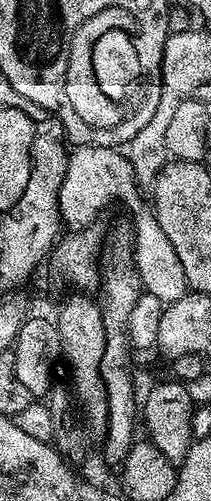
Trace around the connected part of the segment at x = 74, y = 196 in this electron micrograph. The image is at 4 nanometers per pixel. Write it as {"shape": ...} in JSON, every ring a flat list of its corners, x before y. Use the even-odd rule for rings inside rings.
{"shape":[[85,145,74,147,70,151,67,170,64,172,63,186,58,192,62,223,72,231,80,231,96,223,95,218,109,203,119,200,133,216,131,223,134,233,133,261,140,276,142,291,152,294,163,306,168,306,188,295,183,264,163,228,148,203,143,200,134,176,132,164,116,147,98,147]]}

